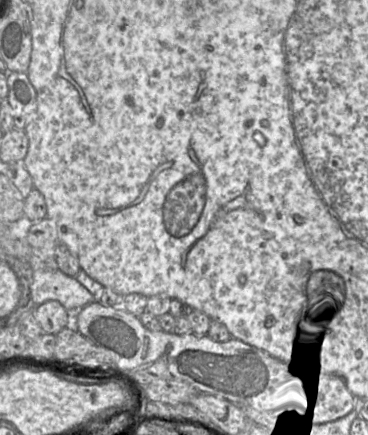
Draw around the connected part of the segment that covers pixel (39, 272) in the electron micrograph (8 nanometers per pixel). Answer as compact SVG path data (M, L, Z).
M57 268L35 269L28 294L33 306L55 300L61 303L67 311L80 311L84 306L94 301L94 296L75 277L65 275Z

